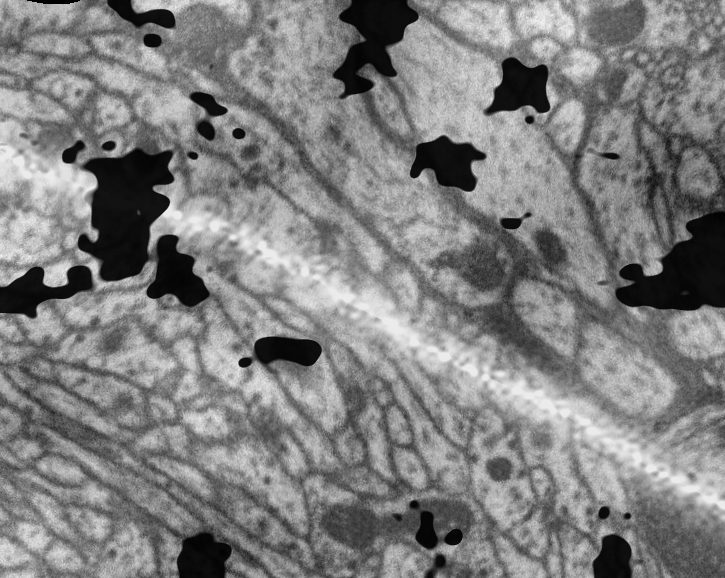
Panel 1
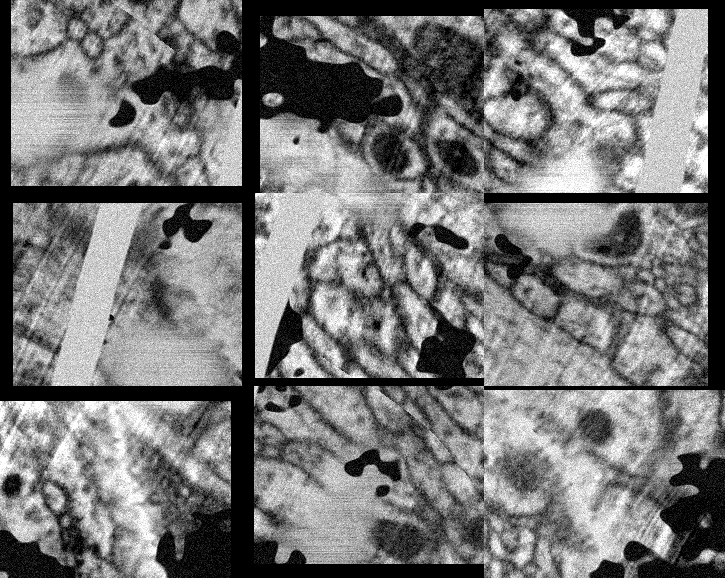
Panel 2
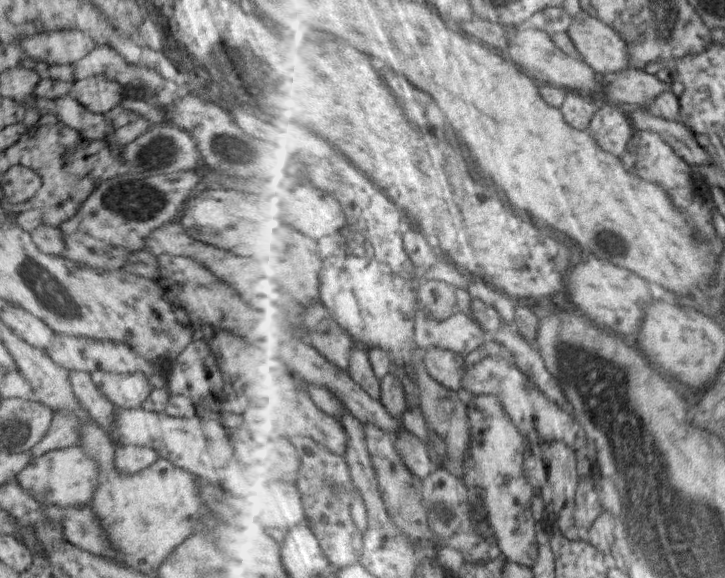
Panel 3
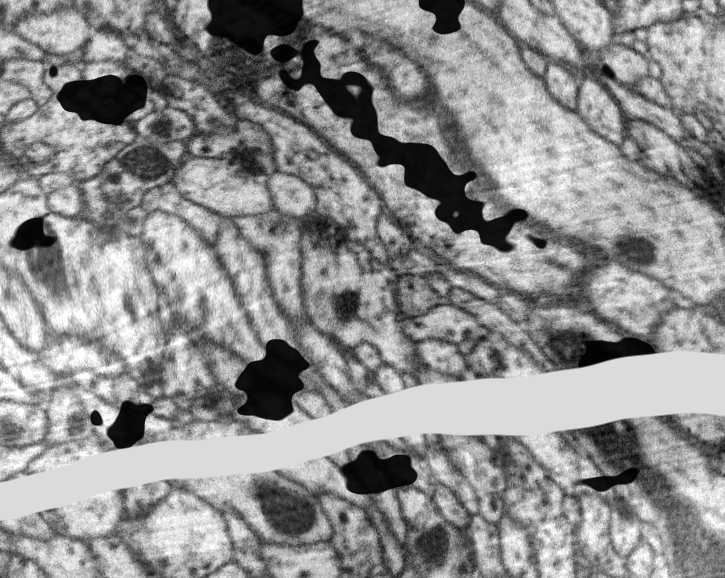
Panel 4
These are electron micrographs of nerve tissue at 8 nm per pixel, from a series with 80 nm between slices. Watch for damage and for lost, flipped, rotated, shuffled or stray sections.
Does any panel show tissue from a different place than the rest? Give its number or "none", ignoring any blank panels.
none

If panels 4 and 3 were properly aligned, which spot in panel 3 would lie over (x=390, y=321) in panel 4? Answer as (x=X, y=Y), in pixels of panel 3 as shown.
(x=409, y=330)

